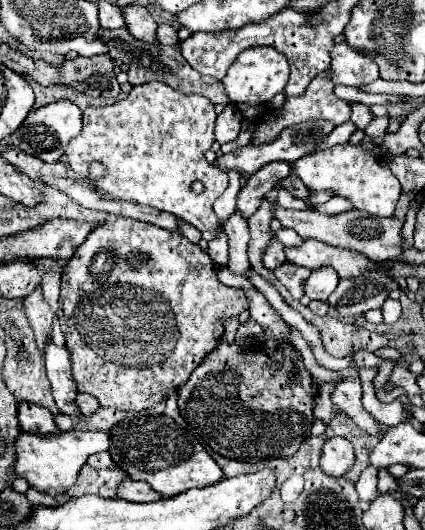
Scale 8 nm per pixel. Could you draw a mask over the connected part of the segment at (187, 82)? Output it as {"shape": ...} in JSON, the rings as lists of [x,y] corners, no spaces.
{"shape":[[[116,28],[116,30],[98,30],[98,38],[106,40],[106,44],[110,44],[108,54],[112,56],[112,60],[122,60],[128,64],[128,80],[130,84],[146,84],[152,80],[160,80],[168,86],[172,86],[174,90],[182,90],[182,94],[202,94],[206,96],[212,104],[226,104],[226,92],[222,82],[210,78],[210,76],[202,76],[200,72],[196,72],[180,54],[180,42],[176,42],[174,46],[164,46],[164,44],[142,44],[140,40],[134,40],[134,36],[130,36],[130,32],[126,28]]]}

